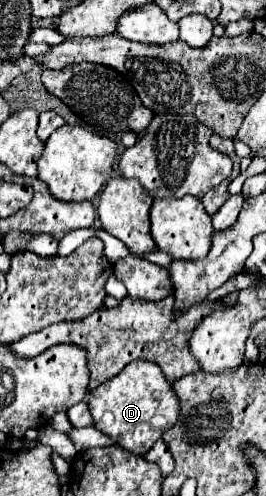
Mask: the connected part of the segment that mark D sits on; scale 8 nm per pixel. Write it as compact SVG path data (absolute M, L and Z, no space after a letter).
M131 361L119 375L91 391L87 405L95 427L135 455L145 455L153 443L179 421L181 411L173 385L163 377L161 367L151 361Z

